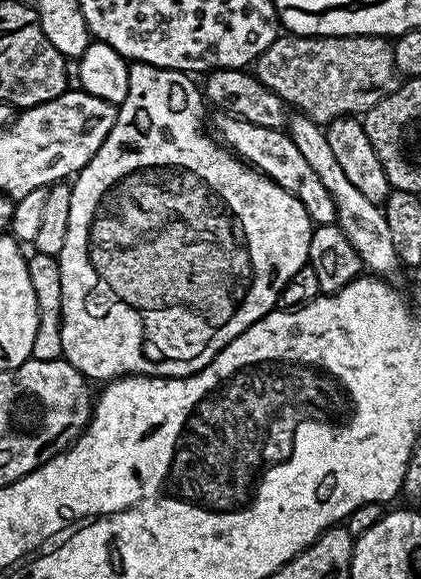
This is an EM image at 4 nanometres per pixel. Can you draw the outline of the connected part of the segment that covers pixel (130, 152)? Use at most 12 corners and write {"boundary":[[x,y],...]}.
{"boundary":[[129,65],[72,180],[62,356],[191,376],[308,262],[288,190]]}

